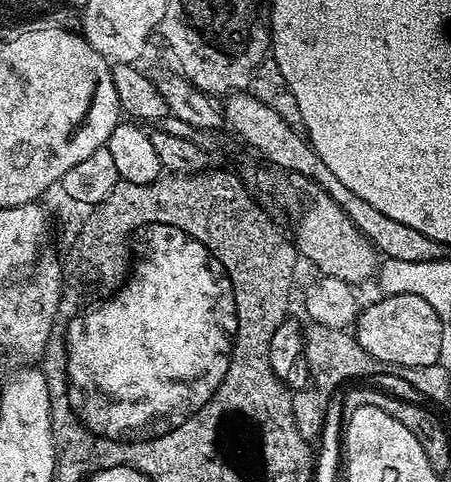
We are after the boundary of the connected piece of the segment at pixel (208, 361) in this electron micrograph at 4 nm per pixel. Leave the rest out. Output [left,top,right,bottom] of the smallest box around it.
[64,225,236,439]

